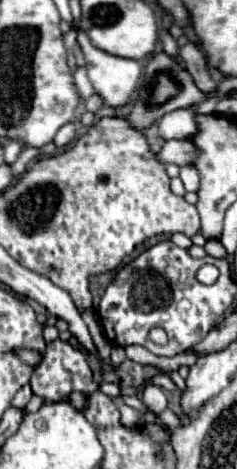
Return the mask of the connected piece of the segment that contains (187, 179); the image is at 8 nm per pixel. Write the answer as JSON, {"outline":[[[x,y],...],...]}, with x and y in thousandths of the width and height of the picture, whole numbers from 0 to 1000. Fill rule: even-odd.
{"outline":[[[810,350],[759,358],[759,384],[768,384],[768,392],[776,392],[776,401],[785,401],[793,409],[827,409],[835,397],[844,397],[835,367],[827,367],[827,358],[819,358]]]}

